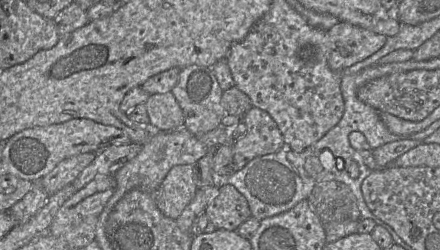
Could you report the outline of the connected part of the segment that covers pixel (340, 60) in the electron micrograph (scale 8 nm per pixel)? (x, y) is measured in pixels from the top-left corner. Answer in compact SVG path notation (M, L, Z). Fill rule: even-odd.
M339 21L327 31L330 41L329 67L342 72L377 52L388 37Z

